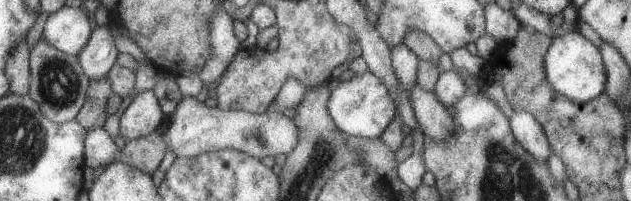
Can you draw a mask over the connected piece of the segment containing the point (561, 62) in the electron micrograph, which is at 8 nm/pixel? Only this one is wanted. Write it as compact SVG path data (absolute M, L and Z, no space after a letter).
M577 30L552 39L544 55L543 69L550 88L576 104L583 104L603 93L605 70L601 56L597 48L589 40L585 40Z

